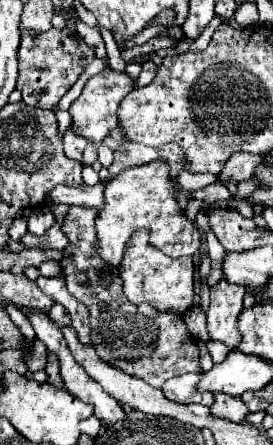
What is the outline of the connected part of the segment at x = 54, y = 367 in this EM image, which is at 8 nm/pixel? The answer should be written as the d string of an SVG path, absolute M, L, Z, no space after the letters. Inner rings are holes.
M54 353L48 355L48 365L46 365L46 373L48 373L48 381L58 387L58 389L64 389L64 383L62 383L62 377L60 377L60 367L58 367L58 359Z

